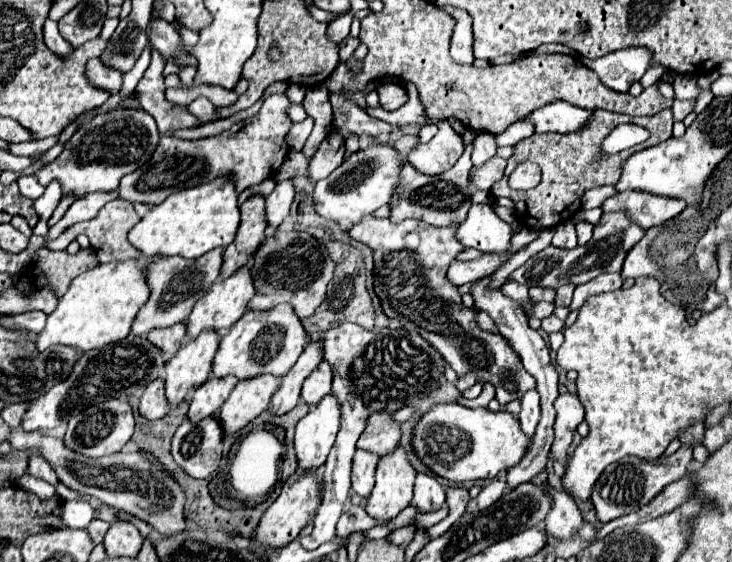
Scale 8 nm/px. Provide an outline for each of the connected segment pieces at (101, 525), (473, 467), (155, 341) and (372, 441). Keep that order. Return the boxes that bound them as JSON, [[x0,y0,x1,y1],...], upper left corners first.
[[87,520,109,544],[411,402,529,482],[147,324,185,356],[357,412,401,458]]

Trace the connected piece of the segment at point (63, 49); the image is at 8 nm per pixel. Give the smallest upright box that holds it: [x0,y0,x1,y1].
[43,20,73,56]

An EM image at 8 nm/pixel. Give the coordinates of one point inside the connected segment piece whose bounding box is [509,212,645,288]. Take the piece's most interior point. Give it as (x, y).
(616, 233)

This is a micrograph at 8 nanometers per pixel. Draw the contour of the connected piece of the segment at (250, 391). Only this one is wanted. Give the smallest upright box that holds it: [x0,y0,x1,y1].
[217,374,281,436]

